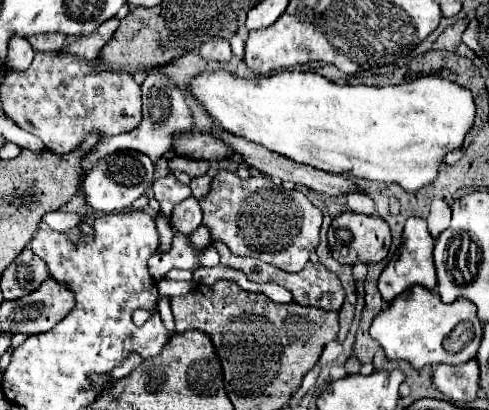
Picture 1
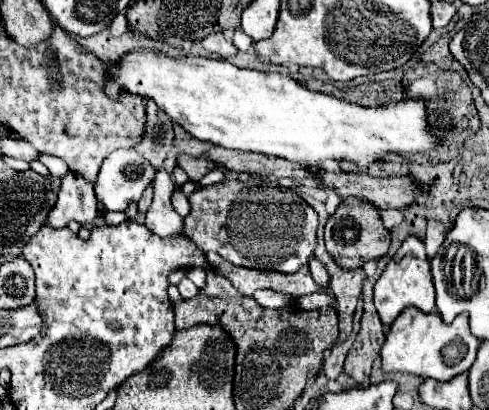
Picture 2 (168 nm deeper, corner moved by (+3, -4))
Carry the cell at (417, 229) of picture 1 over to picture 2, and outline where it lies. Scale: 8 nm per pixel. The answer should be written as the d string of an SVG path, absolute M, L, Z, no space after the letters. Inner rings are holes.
M408 236L402 242L394 262L388 262L386 270L382 272L382 276L378 278L378 282L374 286L374 304L376 304L376 310L380 314L380 320L382 320L384 328L388 328L392 324L392 320L406 306L416 306L416 308L420 308L424 312L436 310L430 262L428 262L428 256L424 252L424 242L418 236Z

